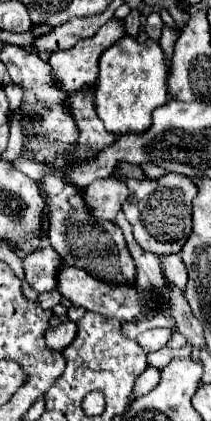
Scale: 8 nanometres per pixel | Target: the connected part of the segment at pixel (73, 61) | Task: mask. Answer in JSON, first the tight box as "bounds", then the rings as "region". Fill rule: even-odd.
{"bounds":[50,17,124,93],"region":[[[112,17],[106,25],[98,29],[98,33],[90,39],[78,41],[68,51],[56,51],[50,57],[50,65],[54,75],[62,81],[62,89],[74,93],[86,83],[94,83],[98,79],[98,59],[100,55],[114,45],[124,35],[124,23]]]}

